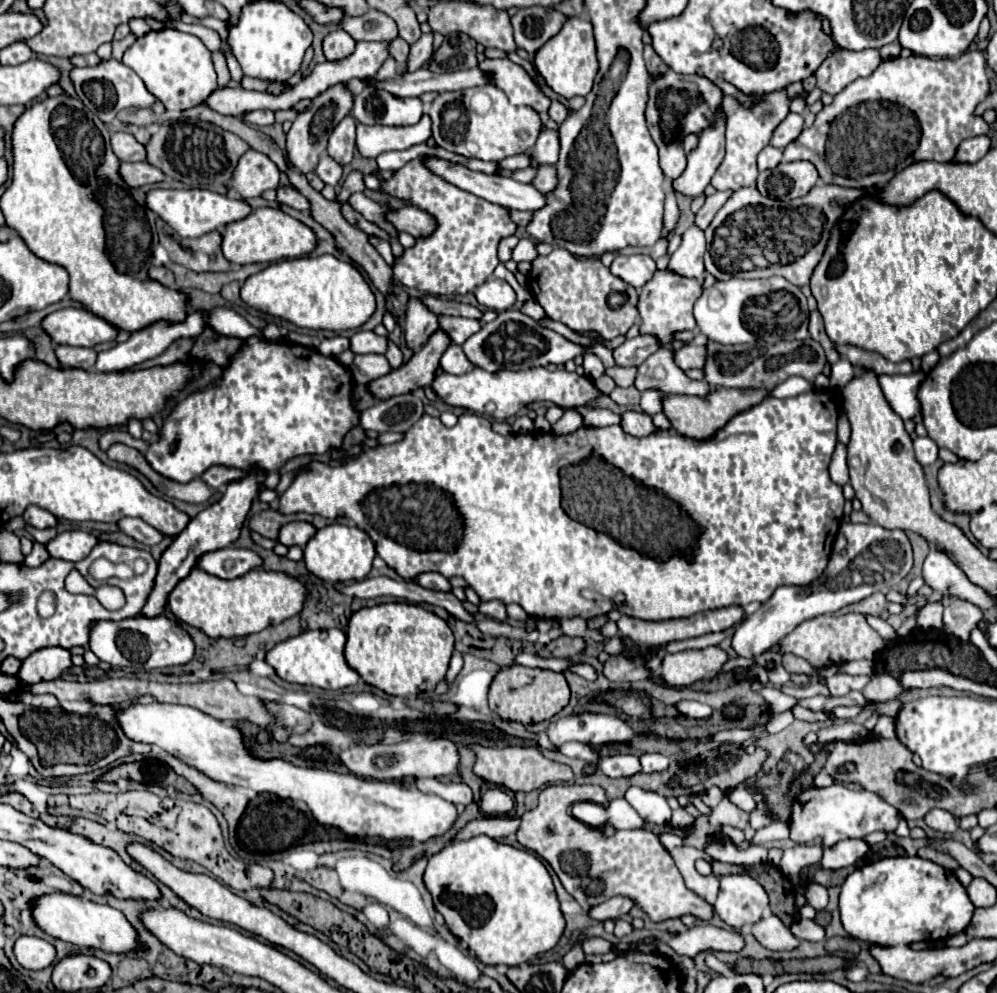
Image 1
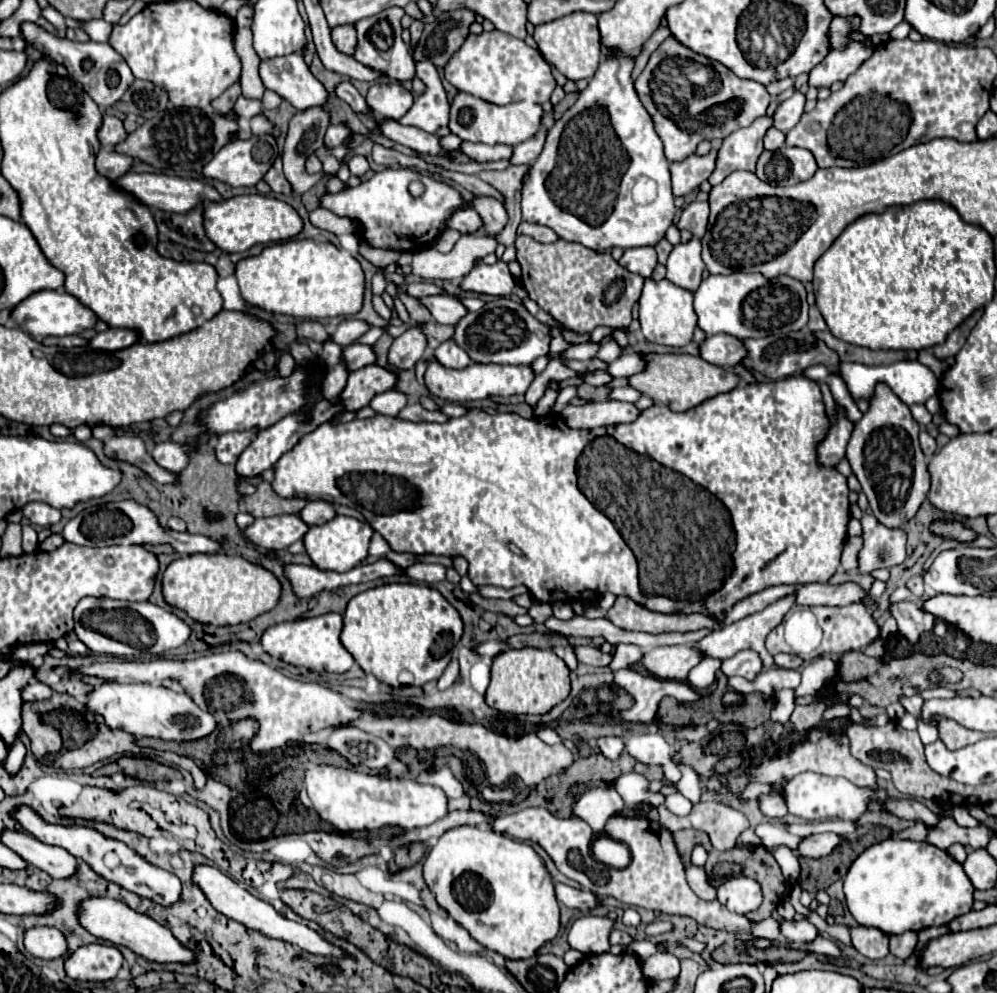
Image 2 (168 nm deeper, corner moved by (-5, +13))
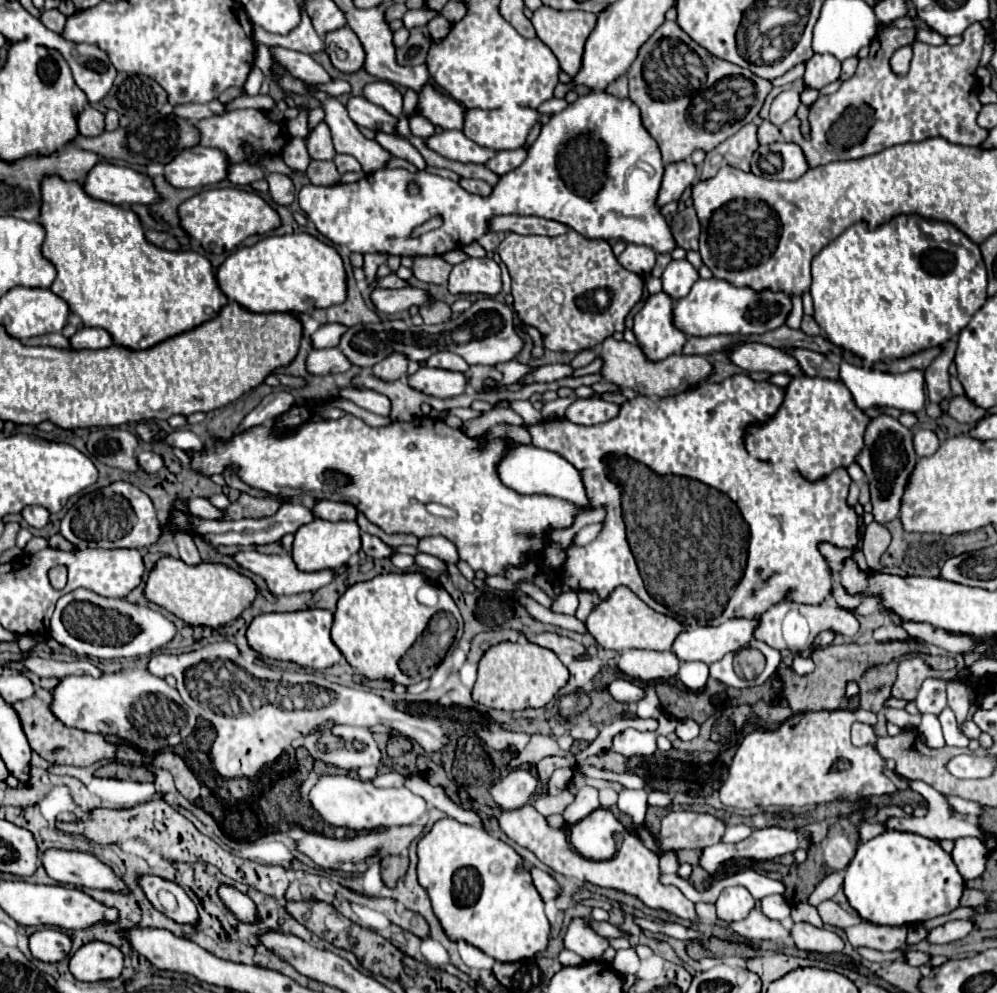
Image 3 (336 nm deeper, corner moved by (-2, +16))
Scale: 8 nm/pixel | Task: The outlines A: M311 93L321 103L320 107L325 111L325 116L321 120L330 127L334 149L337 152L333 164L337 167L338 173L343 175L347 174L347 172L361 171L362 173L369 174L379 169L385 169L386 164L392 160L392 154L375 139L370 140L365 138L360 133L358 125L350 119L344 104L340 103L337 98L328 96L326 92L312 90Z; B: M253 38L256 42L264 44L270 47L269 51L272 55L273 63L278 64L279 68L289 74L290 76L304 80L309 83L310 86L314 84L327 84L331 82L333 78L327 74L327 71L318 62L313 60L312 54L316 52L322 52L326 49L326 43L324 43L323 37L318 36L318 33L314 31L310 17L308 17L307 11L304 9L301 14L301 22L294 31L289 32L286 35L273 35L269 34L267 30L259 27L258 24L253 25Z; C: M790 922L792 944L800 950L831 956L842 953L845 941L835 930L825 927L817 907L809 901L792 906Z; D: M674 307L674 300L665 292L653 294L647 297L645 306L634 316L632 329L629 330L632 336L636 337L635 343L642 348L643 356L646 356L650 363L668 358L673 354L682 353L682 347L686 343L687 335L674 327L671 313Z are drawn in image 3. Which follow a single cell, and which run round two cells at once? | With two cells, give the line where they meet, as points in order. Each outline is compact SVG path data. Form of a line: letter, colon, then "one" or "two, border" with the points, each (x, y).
A: two, border (337, 153), (348, 153), (351, 155), (360, 164), (361, 170)
B: two, border (270, 47), (272, 45), (279, 45), (310, 55)
C: two, border (792, 923), (803, 921), (818, 927), (824, 927)
D: one

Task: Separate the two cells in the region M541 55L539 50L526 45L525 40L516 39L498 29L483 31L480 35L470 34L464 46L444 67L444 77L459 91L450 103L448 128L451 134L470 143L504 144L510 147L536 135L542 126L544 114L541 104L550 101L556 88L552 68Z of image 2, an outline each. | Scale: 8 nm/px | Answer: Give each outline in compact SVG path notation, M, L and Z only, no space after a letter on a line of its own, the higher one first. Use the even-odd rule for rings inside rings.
M498 29L483 31L480 35L469 35L464 46L444 67L444 77L458 91L469 92L496 105L521 100L542 104L550 101L556 81L550 64L541 55L539 50L526 45L525 40L516 39Z
M459 91L450 103L448 128L451 134L457 135L463 141L470 141L470 143L504 144L515 147L539 131L544 114L541 106L530 100L496 105L469 92Z

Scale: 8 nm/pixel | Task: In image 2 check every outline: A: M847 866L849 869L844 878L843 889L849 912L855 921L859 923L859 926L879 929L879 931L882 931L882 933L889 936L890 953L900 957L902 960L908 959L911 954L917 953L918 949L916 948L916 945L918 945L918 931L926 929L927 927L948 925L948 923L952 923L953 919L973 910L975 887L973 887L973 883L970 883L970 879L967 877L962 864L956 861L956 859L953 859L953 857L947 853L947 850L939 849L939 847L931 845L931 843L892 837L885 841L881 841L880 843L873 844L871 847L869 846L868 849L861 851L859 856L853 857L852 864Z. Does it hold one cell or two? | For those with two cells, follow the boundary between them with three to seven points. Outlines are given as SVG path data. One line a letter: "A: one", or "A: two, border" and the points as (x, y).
A: two, border (917, 932), (906, 930), (889, 936)

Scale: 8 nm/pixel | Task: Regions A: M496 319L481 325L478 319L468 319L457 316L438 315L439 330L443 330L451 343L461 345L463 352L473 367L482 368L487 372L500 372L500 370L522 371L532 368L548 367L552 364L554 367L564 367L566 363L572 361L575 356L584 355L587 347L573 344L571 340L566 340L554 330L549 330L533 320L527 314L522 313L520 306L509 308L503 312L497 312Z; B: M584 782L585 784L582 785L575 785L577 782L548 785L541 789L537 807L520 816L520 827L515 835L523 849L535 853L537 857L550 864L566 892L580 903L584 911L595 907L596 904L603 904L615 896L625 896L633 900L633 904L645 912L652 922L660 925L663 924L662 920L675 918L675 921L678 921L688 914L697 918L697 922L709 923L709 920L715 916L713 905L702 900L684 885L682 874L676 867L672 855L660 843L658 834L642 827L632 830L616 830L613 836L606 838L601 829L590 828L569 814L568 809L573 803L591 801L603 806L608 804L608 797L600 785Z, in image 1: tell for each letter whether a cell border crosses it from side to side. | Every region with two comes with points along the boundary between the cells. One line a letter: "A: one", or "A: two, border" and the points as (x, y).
A: two, border (481, 325), (478, 331), (460, 344)
B: one

